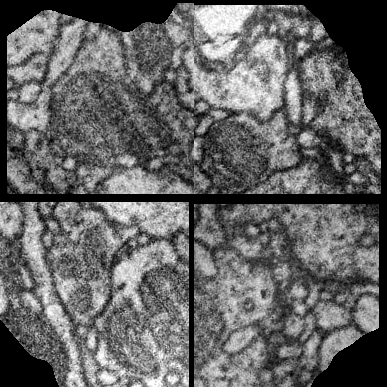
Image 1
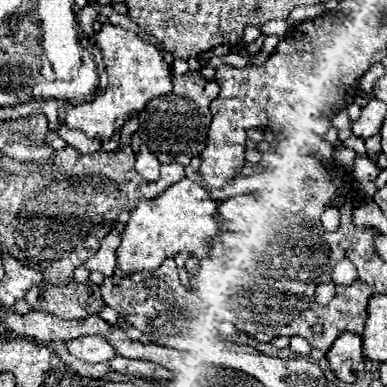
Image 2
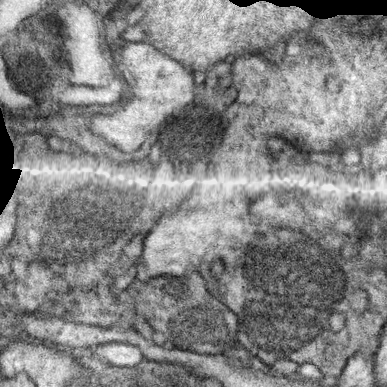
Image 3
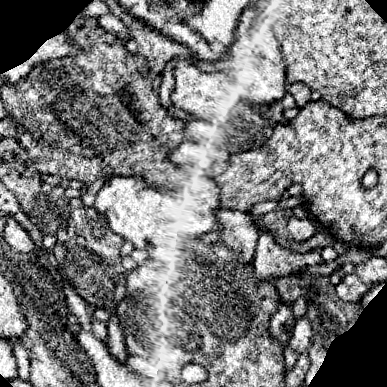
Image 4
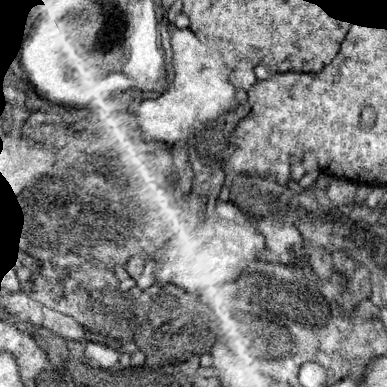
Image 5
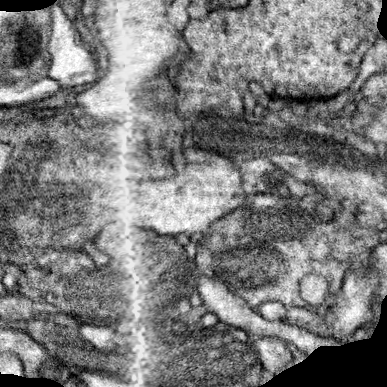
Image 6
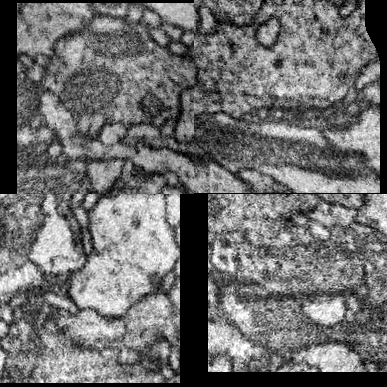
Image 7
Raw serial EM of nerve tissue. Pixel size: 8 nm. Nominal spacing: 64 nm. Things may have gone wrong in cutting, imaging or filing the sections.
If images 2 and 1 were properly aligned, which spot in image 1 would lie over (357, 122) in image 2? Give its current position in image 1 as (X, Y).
(327, 310)

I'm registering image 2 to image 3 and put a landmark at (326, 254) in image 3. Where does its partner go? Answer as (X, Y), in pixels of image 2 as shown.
(307, 226)

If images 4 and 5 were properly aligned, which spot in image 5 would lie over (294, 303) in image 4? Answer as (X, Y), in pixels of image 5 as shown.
(358, 265)

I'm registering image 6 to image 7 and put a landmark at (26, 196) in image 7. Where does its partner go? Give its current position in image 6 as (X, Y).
(36, 21)

